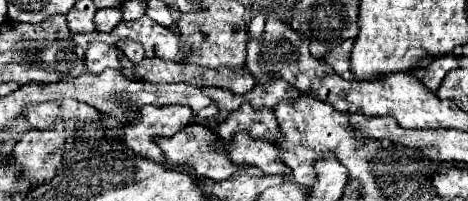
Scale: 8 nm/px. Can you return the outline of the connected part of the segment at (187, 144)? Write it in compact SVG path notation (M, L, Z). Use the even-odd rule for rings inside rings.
M194 123L178 131L174 137L156 139L156 145L162 149L164 161L168 163L188 165L196 175L212 181L228 179L232 171L238 171L238 165L232 163L224 151L216 151L208 139L212 139L208 127Z

